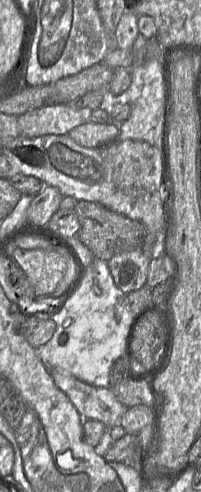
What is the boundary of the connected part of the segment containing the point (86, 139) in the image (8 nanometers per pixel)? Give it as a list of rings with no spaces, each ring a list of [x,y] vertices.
[[[89,121],[68,132],[68,136],[81,146],[97,148],[119,138],[119,125]]]

